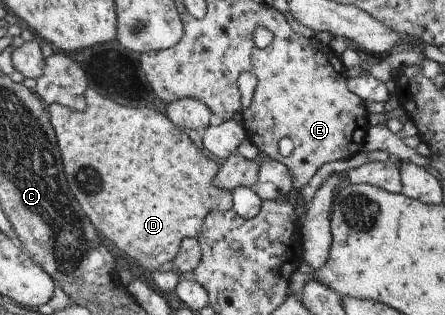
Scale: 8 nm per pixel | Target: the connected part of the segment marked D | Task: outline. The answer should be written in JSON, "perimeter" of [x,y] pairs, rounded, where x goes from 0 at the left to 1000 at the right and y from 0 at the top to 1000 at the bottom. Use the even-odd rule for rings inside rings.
{"perimeter":[[[204,276],[196,279],[191,305],[196,337],[189,352],[153,346],[135,330],[112,337],[112,384],[119,384],[121,410],[128,413],[130,460],[137,498],[144,505],[146,549],[153,565],[155,597],[184,651],[191,679],[209,705],[220,740],[229,740],[243,765],[252,765],[270,797],[279,797],[288,816],[308,829],[326,857],[348,863],[366,860],[384,844],[389,822],[400,810],[404,775],[413,756],[440,756],[454,727],[461,689],[476,667],[508,670],[524,657],[524,610],[481,587],[479,568],[490,549],[490,524],[481,505],[467,505],[458,486],[427,444],[413,410],[391,397],[378,368],[333,340],[290,340],[270,333],[243,308],[229,305]]]}

